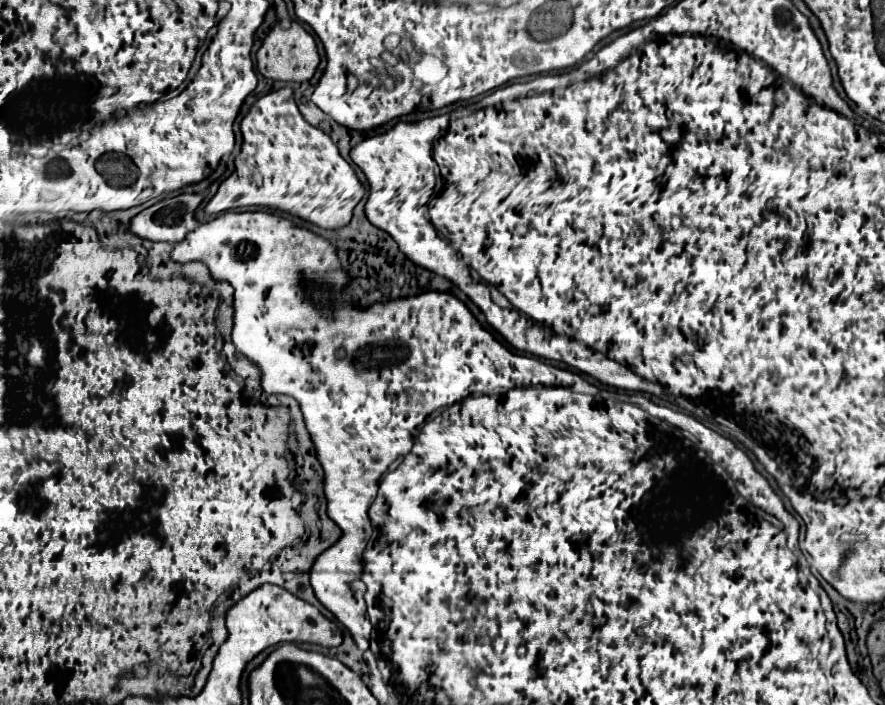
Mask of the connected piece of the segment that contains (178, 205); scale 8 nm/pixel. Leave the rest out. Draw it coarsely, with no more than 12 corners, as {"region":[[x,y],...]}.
{"region":[[200,194],[156,202],[128,230],[152,242],[180,242],[196,228]]}

